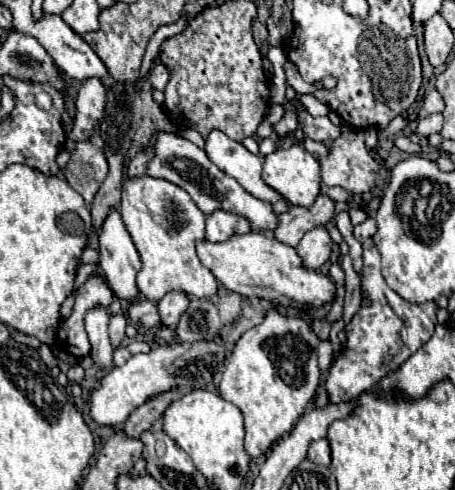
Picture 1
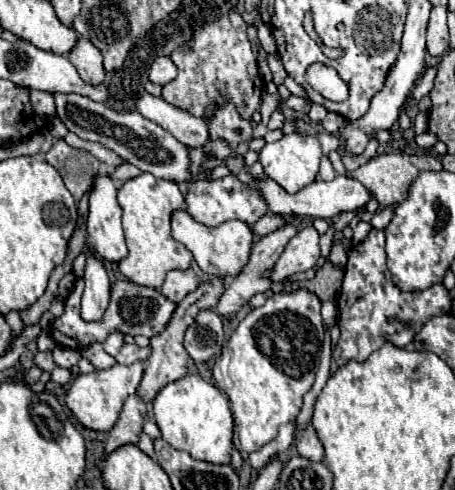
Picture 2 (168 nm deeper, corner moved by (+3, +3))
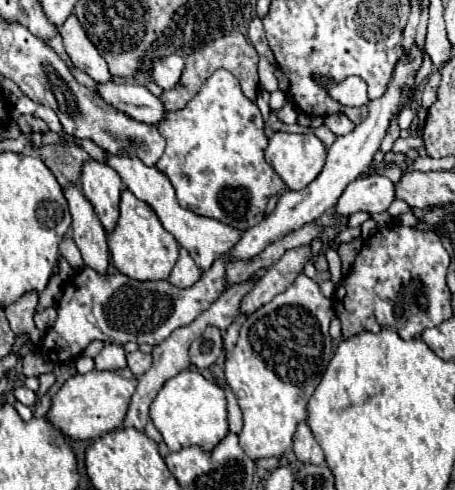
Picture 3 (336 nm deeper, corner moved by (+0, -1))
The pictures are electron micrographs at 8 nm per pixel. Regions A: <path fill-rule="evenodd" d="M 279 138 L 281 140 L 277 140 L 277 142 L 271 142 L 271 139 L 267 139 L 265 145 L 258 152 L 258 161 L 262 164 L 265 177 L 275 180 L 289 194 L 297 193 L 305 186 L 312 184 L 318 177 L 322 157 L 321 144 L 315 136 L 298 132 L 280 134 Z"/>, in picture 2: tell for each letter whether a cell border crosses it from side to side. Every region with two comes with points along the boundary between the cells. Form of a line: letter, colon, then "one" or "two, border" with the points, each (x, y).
A: one

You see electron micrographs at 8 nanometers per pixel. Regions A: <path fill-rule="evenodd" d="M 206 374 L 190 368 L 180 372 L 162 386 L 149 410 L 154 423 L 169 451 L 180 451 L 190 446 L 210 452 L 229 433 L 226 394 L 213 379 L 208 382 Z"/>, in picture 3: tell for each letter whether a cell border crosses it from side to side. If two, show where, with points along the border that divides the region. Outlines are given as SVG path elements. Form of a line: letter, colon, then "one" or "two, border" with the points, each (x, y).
A: one

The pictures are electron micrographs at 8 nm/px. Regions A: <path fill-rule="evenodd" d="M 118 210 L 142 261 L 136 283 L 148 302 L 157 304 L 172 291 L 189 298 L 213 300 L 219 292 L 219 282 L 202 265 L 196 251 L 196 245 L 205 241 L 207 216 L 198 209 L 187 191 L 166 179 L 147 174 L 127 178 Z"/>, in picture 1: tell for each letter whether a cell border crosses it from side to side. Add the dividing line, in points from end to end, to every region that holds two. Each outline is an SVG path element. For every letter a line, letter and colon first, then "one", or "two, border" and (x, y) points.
A: one

